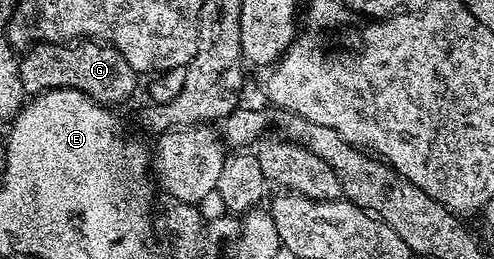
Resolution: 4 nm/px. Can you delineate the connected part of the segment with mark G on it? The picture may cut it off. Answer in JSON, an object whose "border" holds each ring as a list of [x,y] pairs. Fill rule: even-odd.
{"border":[[[95,39],[67,43],[42,41],[20,57],[20,78],[25,94],[39,95],[52,89],[76,89],[105,107],[117,107],[136,89],[138,75],[114,46]]]}

